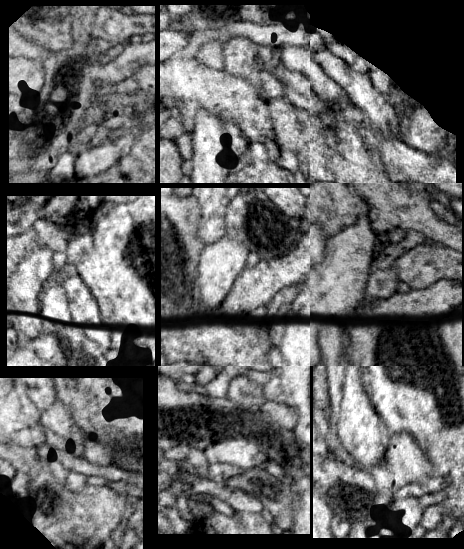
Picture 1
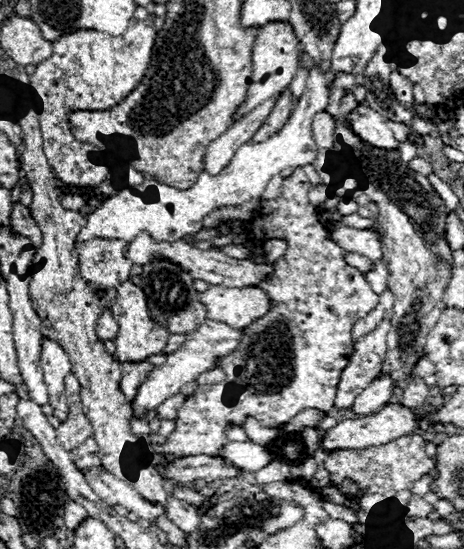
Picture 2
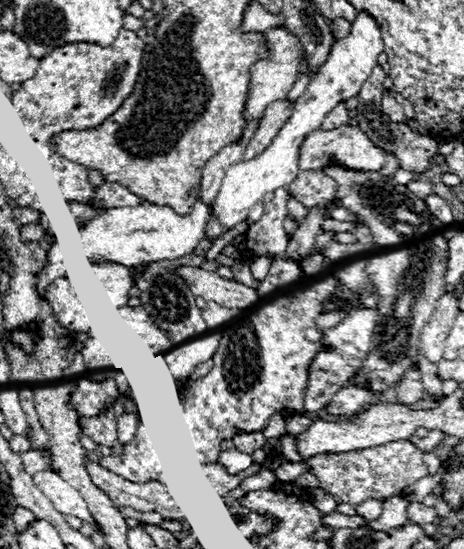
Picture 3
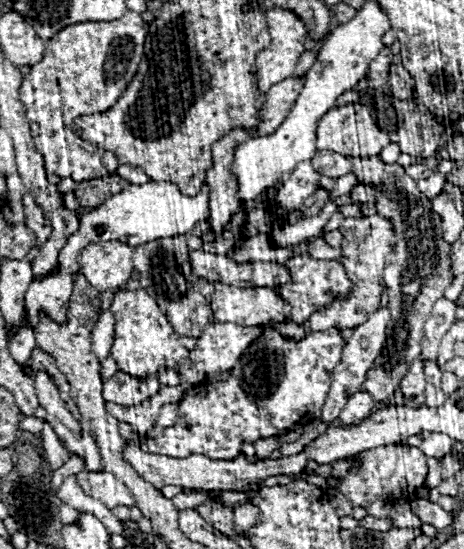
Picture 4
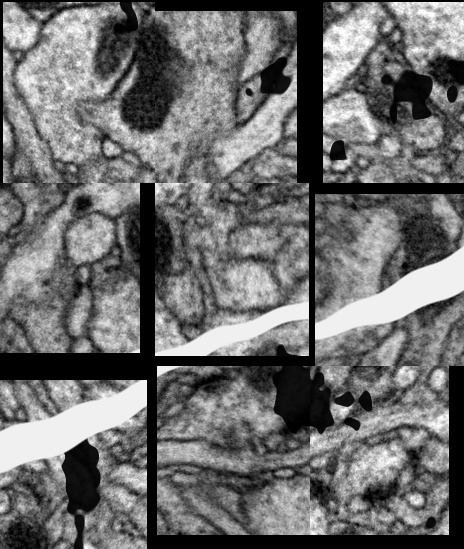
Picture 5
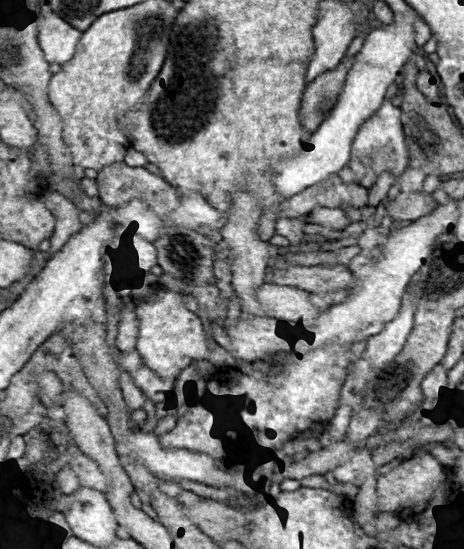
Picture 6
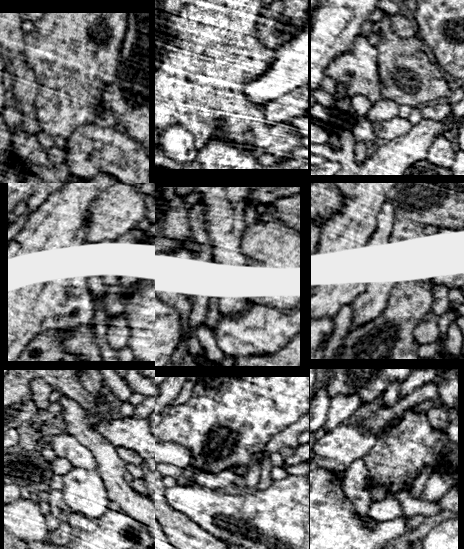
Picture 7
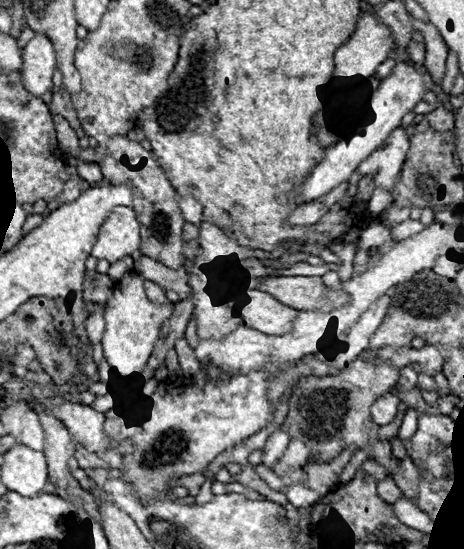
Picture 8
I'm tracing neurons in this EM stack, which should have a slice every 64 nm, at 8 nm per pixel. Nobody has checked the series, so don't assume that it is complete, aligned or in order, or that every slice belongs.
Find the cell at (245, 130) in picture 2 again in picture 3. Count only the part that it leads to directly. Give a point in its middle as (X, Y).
(213, 176)

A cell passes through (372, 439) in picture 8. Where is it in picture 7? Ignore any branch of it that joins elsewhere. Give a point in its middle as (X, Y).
(424, 195)

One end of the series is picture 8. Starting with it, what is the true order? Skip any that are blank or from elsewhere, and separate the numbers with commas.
8, 7, 6, 5, 4, 3, 2, 1

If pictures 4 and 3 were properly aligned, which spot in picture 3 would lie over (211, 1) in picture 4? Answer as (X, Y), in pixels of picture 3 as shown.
(209, 17)

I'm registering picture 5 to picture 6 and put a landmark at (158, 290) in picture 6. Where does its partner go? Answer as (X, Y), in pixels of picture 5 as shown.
(117, 277)

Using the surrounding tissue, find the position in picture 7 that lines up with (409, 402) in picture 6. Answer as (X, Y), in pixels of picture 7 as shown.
(402, 353)

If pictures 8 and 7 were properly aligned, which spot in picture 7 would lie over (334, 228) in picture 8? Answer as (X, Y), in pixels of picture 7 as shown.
(325, 125)

